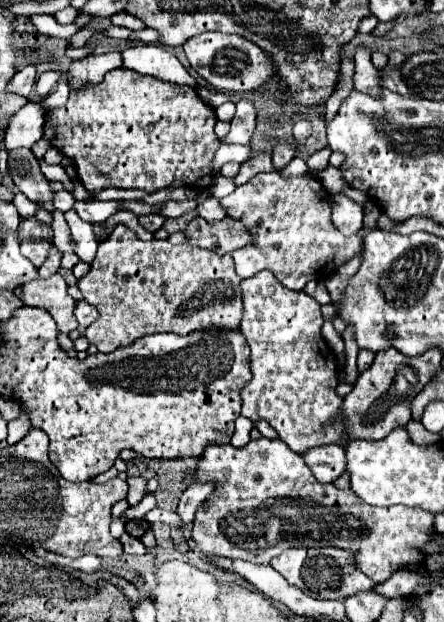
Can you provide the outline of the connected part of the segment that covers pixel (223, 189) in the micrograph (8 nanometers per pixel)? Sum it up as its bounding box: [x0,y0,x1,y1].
[211,174,237,198]

